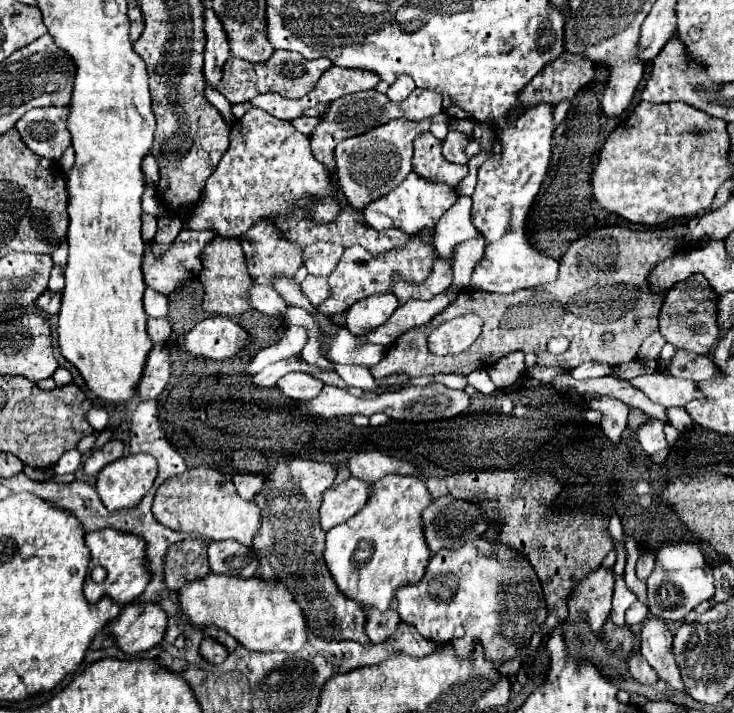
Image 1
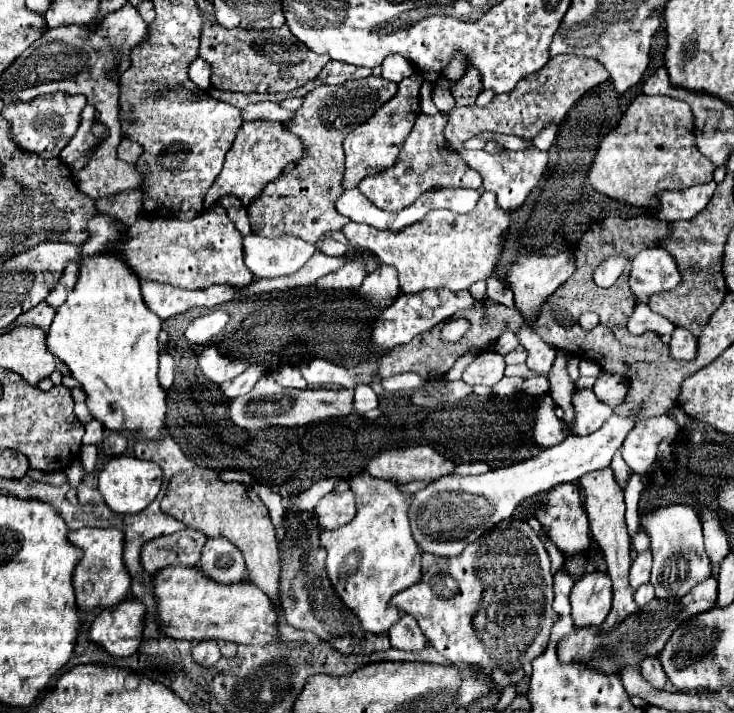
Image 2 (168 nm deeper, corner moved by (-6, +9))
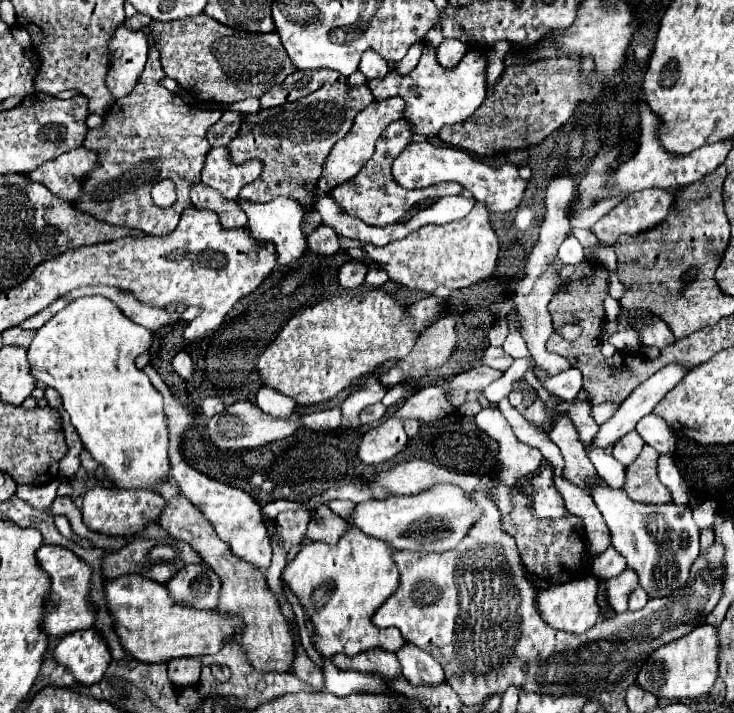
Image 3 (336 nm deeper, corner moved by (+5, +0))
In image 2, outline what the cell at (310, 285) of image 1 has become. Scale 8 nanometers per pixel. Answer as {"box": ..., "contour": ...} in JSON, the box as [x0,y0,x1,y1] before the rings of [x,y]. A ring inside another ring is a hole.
{"box":[315,263,365,289],"contour":[[[349,263],[335,273],[323,275],[321,279],[317,279],[315,285],[319,289],[355,289],[363,283],[363,279],[365,279],[363,267],[359,263]]]}

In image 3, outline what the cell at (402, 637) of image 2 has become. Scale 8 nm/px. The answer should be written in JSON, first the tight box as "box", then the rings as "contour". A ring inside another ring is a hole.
{"box":[396,644,446,686],"contour":[[[404,644],[400,652],[396,652],[404,678],[414,686],[440,686],[446,682],[442,666],[428,654],[416,648],[414,644]]]}

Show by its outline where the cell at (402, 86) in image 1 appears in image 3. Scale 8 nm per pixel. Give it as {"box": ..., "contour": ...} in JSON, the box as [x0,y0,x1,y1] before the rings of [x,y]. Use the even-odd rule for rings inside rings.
{"box":[358,52,388,80],"contour":[[[364,52],[364,56],[360,58],[360,68],[358,68],[368,80],[374,78],[382,78],[388,72],[388,62],[378,54],[378,52]]]}

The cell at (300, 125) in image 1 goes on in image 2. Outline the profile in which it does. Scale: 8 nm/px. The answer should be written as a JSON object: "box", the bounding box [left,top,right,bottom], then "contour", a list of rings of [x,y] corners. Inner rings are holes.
{"box":[241,103,295,123],"contour":[[[259,103],[259,105],[249,105],[241,111],[243,119],[249,121],[249,119],[267,119],[267,121],[281,121],[281,123],[287,123],[289,119],[295,117],[293,111],[281,107],[279,103]]]}

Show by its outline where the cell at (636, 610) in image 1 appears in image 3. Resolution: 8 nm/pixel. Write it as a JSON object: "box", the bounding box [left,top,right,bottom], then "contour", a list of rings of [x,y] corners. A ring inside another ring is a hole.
{"box":[628,586,648,610],"contour":[[[638,586],[634,592],[632,592],[632,596],[630,596],[630,604],[628,604],[628,610],[640,610],[640,608],[644,608],[646,606],[646,602],[648,602],[648,594]]]}

